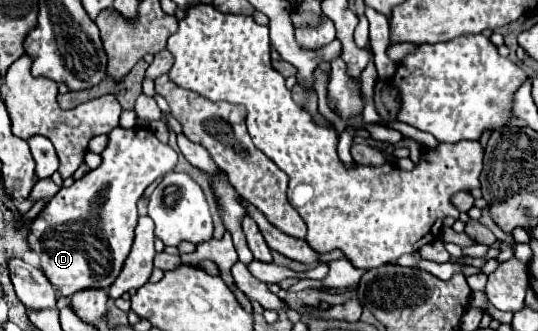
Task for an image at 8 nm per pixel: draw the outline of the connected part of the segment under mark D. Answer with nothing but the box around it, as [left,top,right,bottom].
[29,126,177,298]

